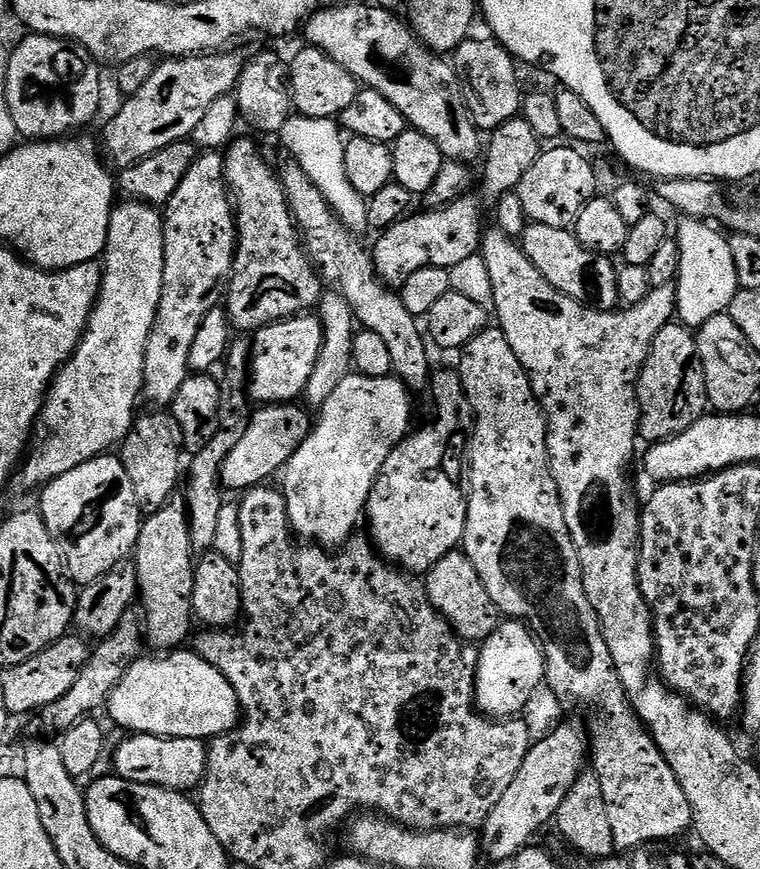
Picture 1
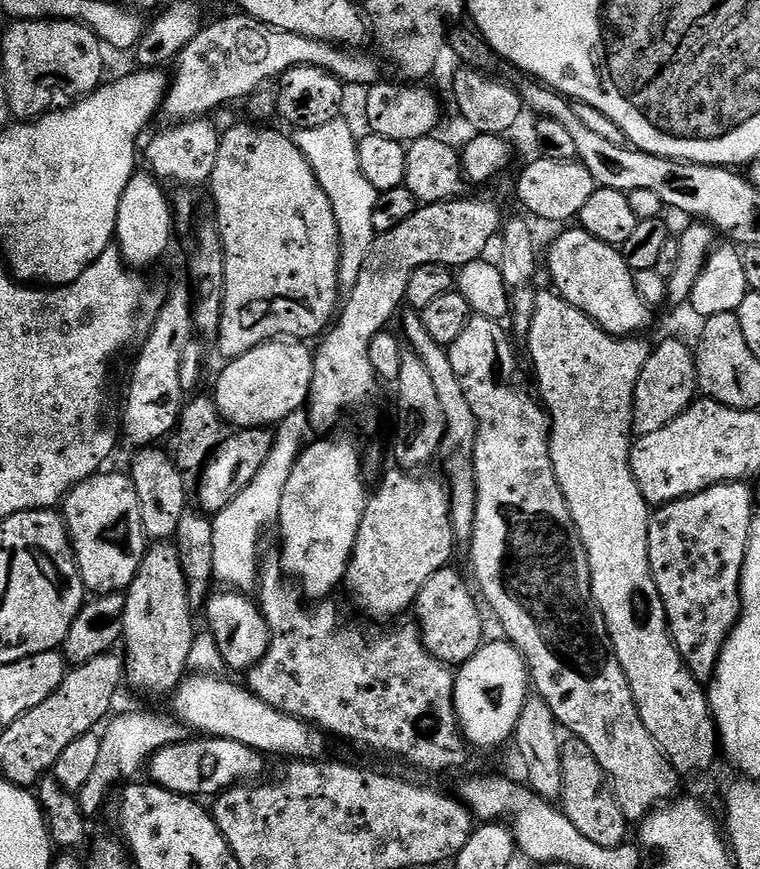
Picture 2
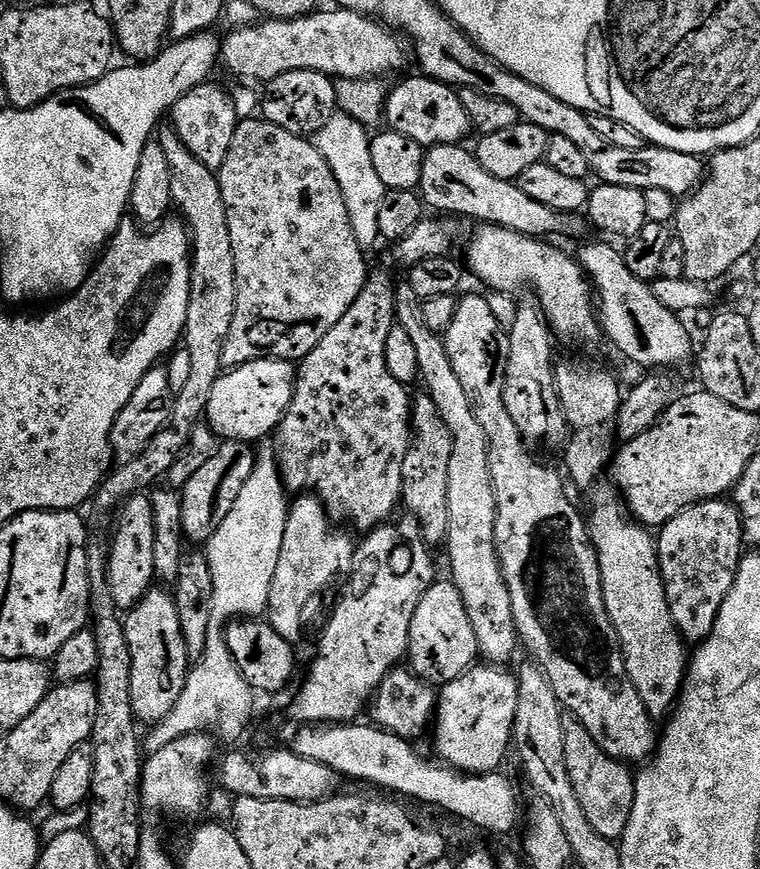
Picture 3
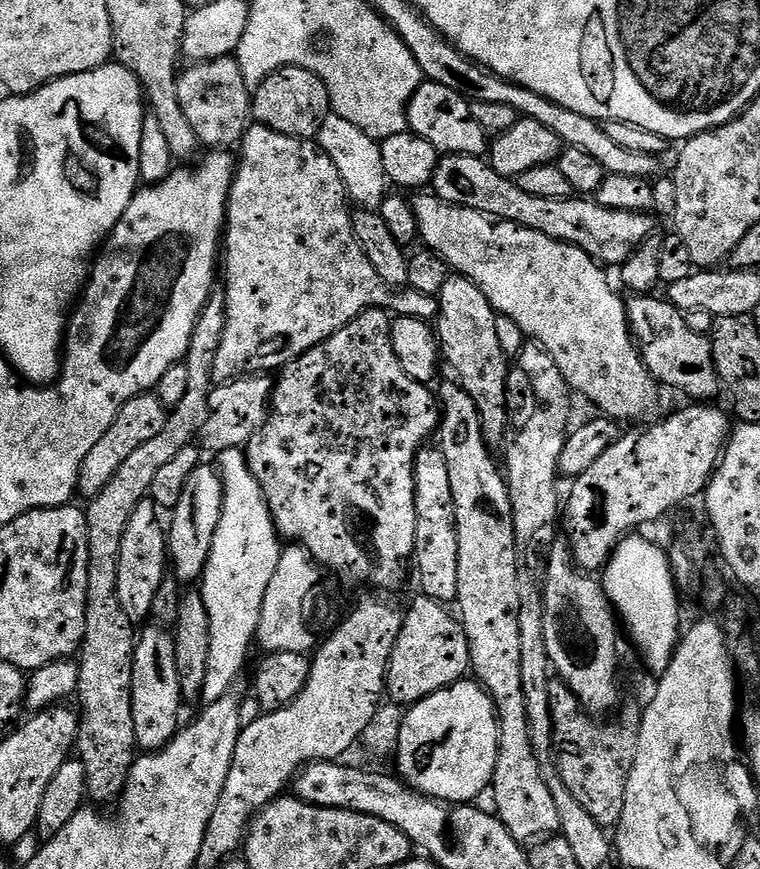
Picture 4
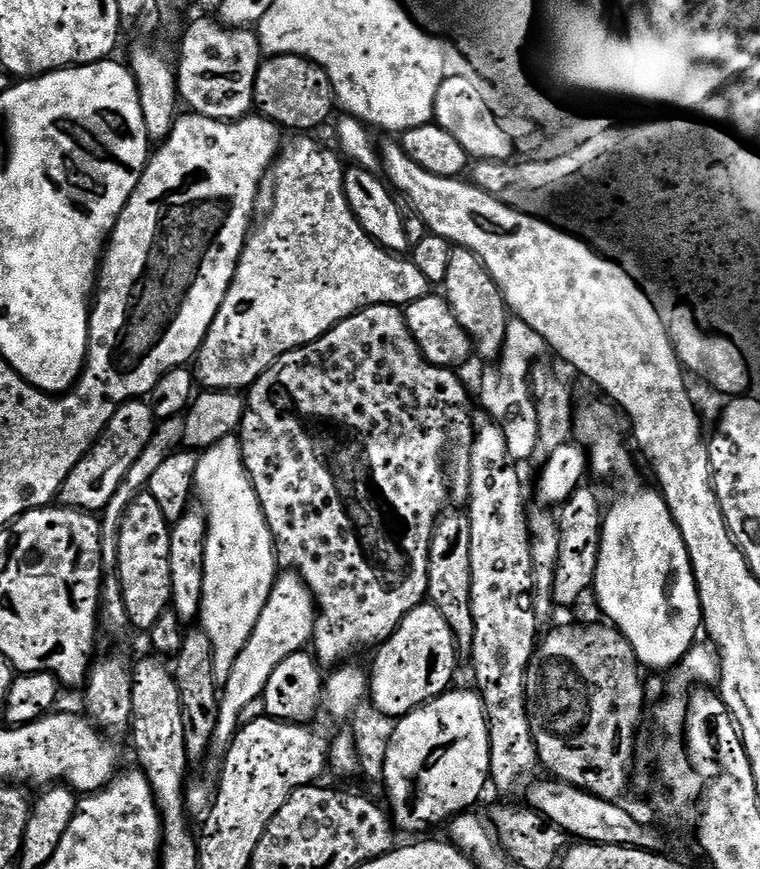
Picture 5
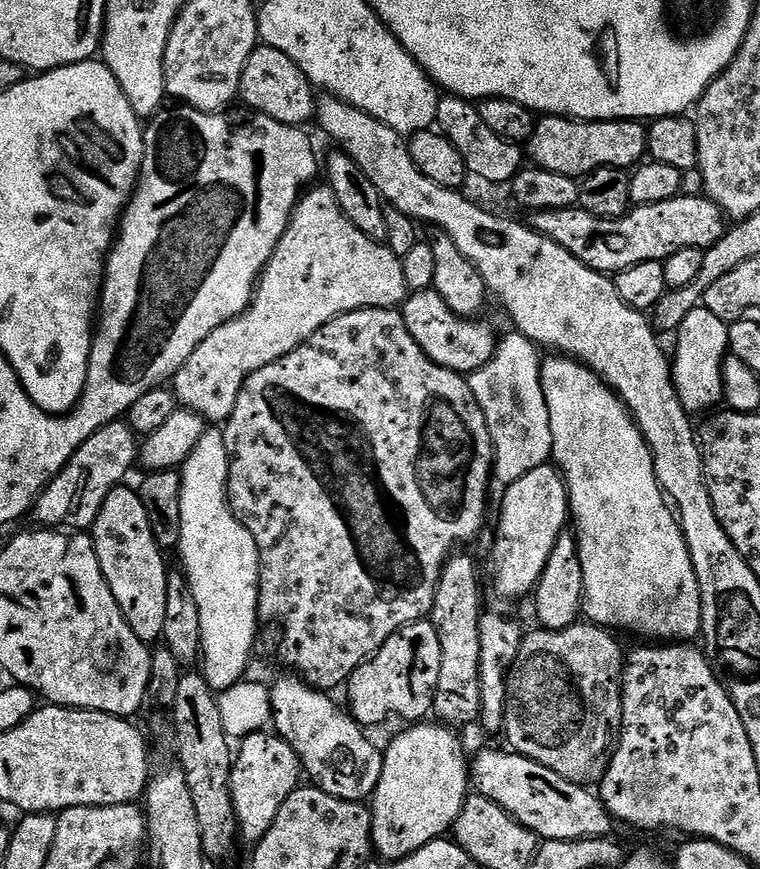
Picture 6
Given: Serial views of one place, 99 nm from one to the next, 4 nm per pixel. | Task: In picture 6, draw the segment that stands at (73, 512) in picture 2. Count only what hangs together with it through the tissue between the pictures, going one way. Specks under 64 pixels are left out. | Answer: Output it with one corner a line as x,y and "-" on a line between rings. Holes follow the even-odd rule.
121,486
106,494
102,508
98,510
98,518
92,523
90,535
98,554
98,566
102,566
106,586
110,586
114,602
118,602
118,610
141,642
152,646
164,635
170,568
164,565
165,553
154,538
139,491
128,487

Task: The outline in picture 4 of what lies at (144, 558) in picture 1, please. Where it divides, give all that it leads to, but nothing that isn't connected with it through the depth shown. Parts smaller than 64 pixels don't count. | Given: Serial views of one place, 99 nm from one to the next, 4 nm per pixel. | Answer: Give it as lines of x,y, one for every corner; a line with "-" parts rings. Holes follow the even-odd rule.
155,627
139,633
132,675
134,734
137,745
144,750
165,748
182,727
180,721
182,693
178,682
178,661
174,658
172,634
167,627

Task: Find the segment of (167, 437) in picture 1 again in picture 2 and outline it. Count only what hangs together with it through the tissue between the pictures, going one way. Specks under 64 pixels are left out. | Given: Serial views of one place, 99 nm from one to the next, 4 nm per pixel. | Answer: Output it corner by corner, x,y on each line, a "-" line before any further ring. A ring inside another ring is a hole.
144,446
132,460
130,475
138,490
138,510
142,510
142,530
152,542
168,542
178,530
178,521
190,506
188,488
184,485
185,473
180,471
176,461
160,446

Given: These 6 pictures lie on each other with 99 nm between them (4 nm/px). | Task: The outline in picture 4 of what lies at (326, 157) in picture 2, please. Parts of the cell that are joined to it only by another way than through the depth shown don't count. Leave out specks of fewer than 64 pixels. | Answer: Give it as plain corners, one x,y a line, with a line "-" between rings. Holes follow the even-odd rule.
333,112
328,114
316,140
320,148
327,153
328,157
335,162
335,166
338,167
349,199
353,203
358,202
357,205
363,209
379,209
388,192
388,189
386,189
388,179
385,174
385,166
382,165
379,141
371,139
358,126
354,126
352,122
347,122

